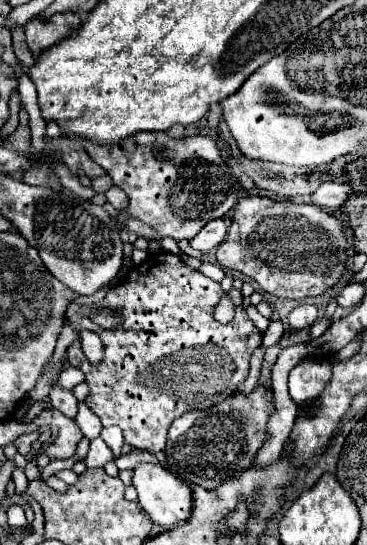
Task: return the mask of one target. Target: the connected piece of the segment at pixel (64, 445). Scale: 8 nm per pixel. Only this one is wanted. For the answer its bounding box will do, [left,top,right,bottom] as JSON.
[39,410,83,460]

